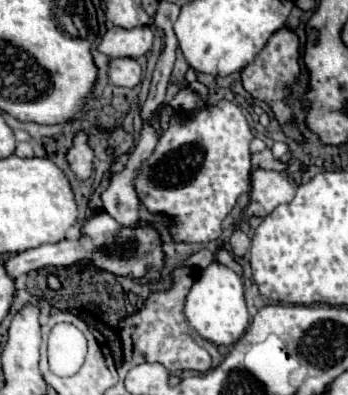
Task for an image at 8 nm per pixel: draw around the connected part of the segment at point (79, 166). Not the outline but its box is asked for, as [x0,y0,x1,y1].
[67,132,93,178]

